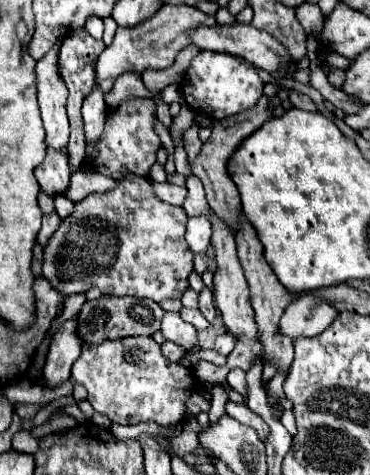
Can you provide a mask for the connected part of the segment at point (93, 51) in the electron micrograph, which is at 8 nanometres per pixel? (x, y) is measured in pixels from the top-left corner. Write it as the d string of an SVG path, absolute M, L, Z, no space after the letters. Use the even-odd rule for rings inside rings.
M84 29L76 31L74 35L70 35L70 39L62 41L60 53L58 53L58 73L62 77L62 81L68 87L68 119L70 119L70 167L72 171L80 169L82 161L84 161L84 147L86 147L86 137L84 137L84 123L82 123L82 101L96 89L96 73L94 73L94 65L98 55L106 49L104 41L96 41L94 37L90 37Z

